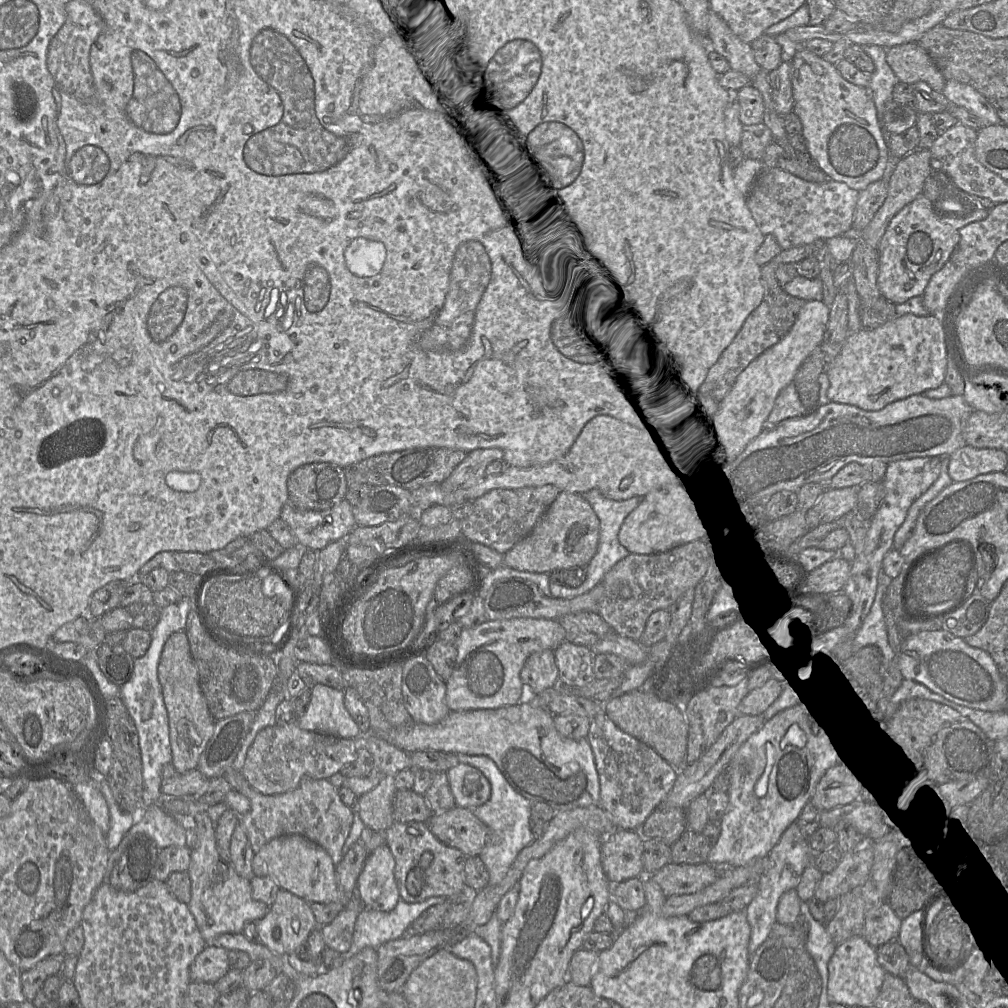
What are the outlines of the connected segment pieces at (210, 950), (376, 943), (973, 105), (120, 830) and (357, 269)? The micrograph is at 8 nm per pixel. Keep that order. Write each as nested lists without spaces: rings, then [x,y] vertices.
[[[207,944],[189,967],[190,982],[215,984],[229,970],[228,951]]]
[[[439,896],[410,904],[400,899],[390,912],[363,909],[355,922],[351,947],[342,953],[344,960],[353,957],[364,948],[370,947],[376,950],[382,944],[402,937],[423,912],[446,900],[446,897]]]
[[[946,80],[942,93],[950,104],[964,107],[989,125],[1001,123],[990,101],[973,87],[955,80]]]
[[[105,777],[105,780],[100,780],[99,789],[101,790],[102,794],[104,795],[110,814],[110,828],[108,833],[106,834],[106,841],[107,847],[109,851],[115,850],[125,835],[128,833],[132,825],[134,824],[134,814],[122,811],[119,806],[117,805],[112,790],[109,786],[109,783]]]
[[[355,238],[345,250],[345,260],[347,268],[357,276],[371,277],[377,275],[383,267],[385,261],[385,248],[383,245],[374,241],[368,243],[367,238]]]

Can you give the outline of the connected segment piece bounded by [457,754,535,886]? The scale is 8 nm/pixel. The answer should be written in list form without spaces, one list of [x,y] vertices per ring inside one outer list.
[[[459,754],[457,761],[477,768],[488,779],[491,786],[489,800],[471,810],[489,828],[489,841],[478,857],[489,872],[488,885],[496,885],[504,879],[517,855],[535,840],[530,830],[532,803],[508,783],[496,763],[488,756]]]

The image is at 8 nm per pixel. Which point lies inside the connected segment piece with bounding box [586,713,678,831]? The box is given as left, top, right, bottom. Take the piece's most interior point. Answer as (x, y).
(634, 779)

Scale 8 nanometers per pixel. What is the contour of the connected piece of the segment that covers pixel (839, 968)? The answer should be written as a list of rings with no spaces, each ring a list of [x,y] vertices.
[[[861,935],[837,945],[828,963],[828,999],[831,1004],[871,1007],[874,1005],[886,971],[879,964],[876,949]]]

